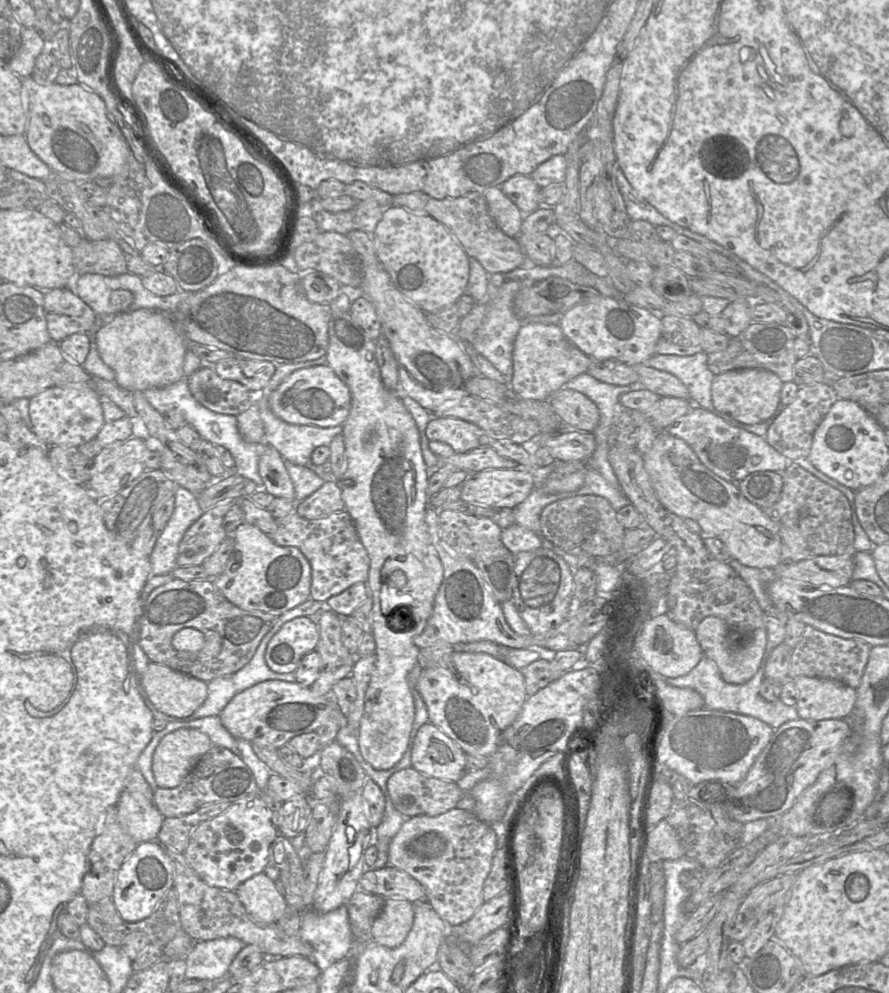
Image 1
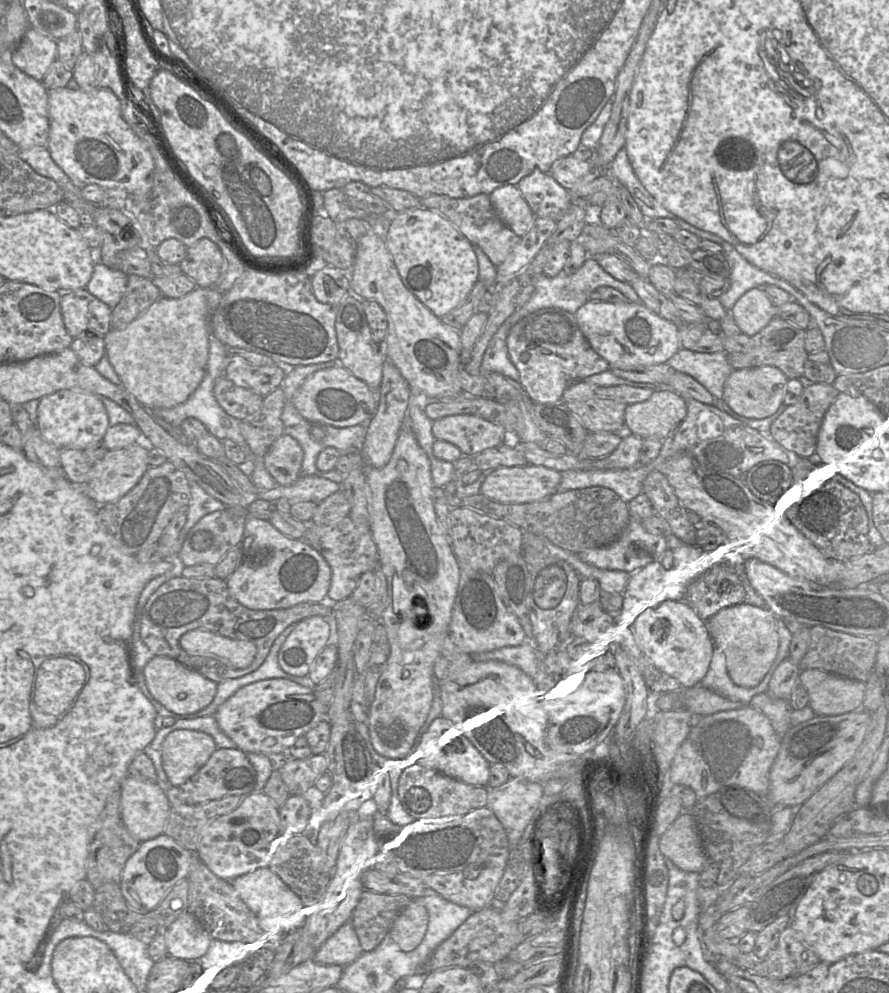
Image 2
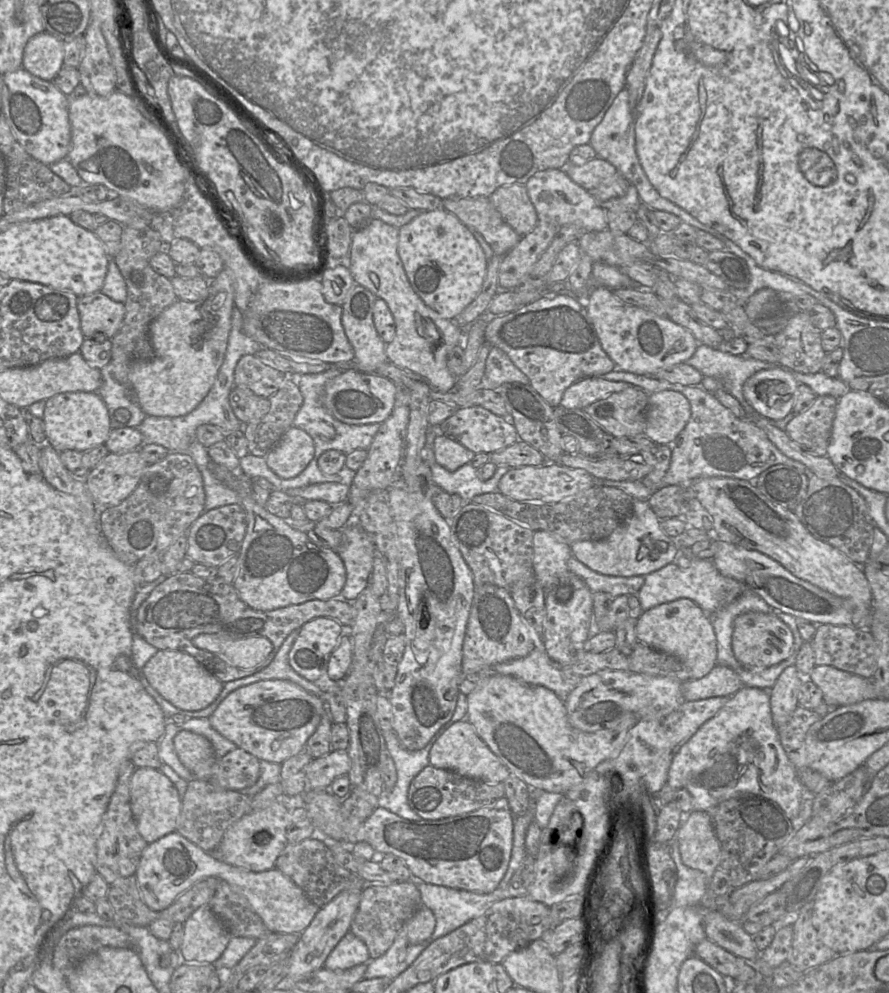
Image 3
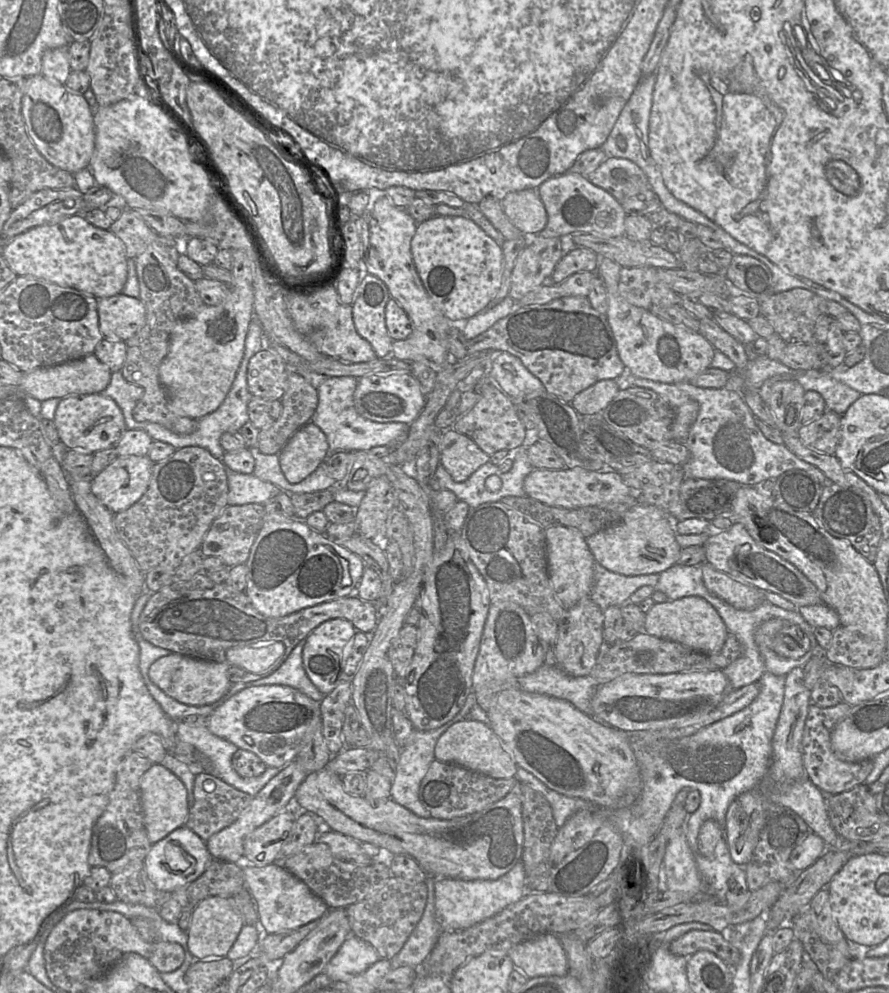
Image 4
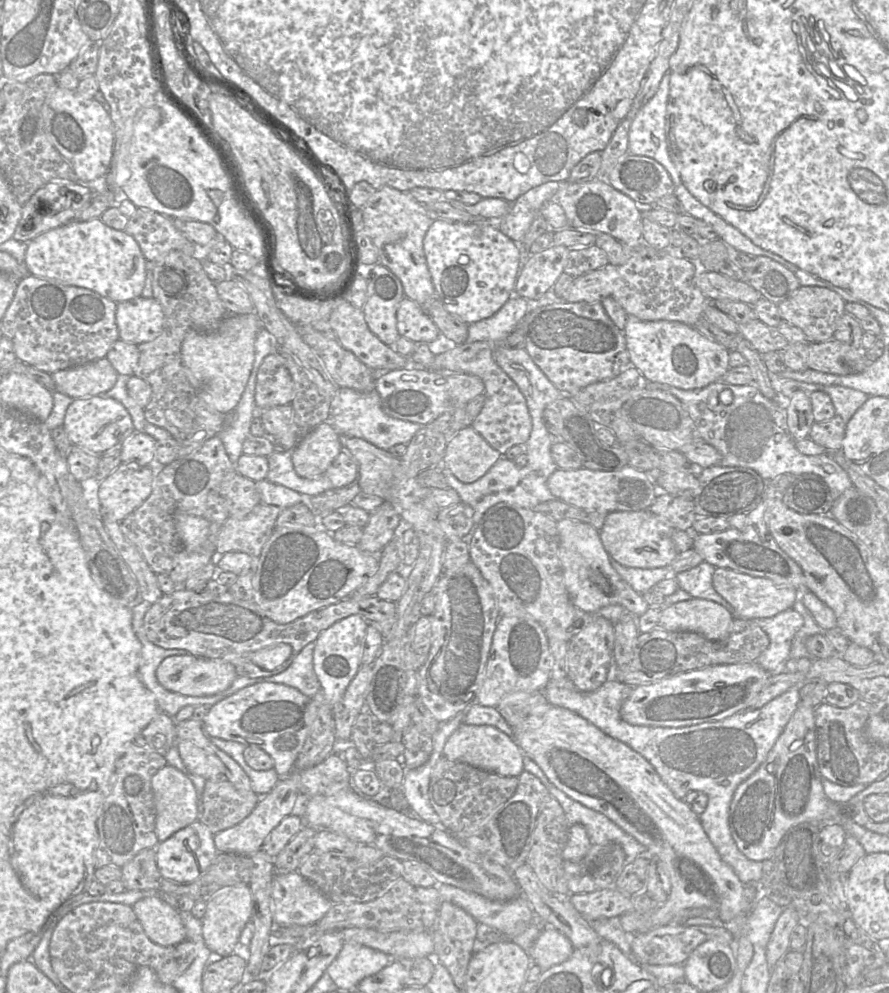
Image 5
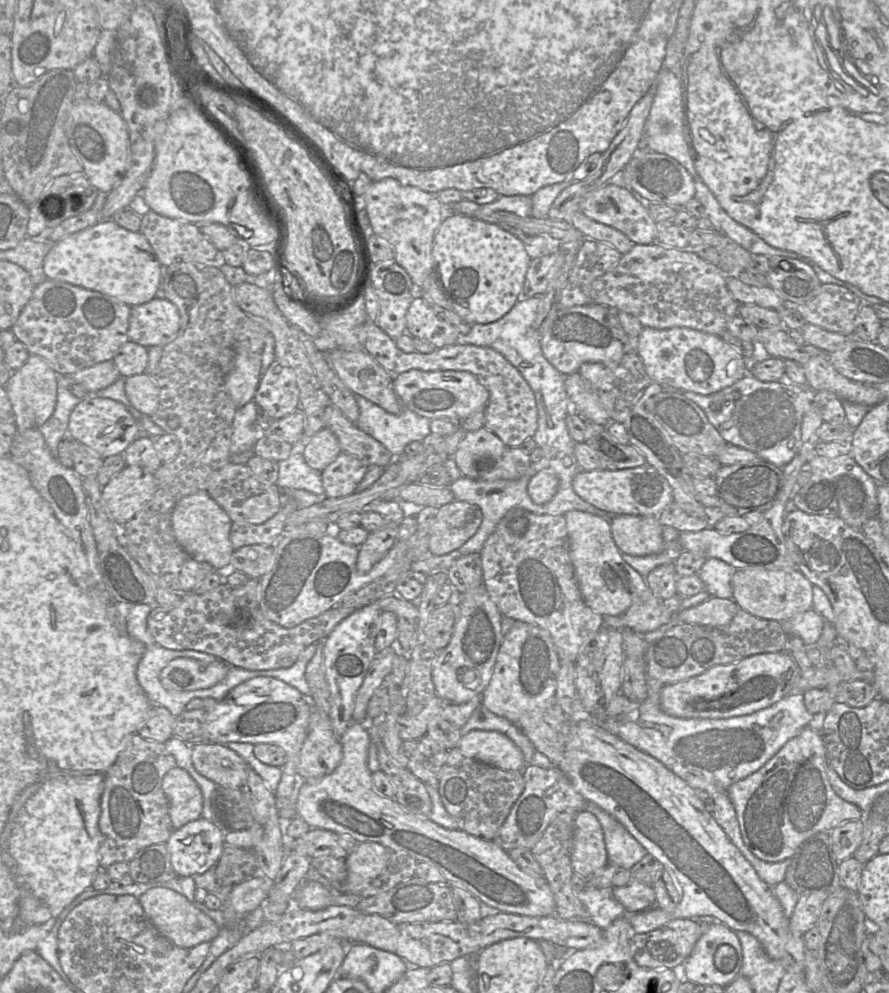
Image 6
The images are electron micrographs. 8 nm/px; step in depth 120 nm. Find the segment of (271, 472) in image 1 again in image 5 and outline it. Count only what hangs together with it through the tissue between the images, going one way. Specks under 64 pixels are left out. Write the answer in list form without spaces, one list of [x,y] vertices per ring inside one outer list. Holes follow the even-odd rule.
[[[323,422],[292,450],[294,470],[303,478],[321,476],[341,451],[339,434],[329,422]]]

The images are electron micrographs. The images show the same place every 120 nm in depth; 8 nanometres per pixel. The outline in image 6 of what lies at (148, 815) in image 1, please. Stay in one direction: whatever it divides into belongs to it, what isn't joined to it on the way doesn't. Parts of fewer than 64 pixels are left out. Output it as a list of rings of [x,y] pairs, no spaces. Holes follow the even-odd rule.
[[[180,767],[169,770],[162,780],[162,788],[168,799],[175,830],[202,816],[201,788],[186,770]]]

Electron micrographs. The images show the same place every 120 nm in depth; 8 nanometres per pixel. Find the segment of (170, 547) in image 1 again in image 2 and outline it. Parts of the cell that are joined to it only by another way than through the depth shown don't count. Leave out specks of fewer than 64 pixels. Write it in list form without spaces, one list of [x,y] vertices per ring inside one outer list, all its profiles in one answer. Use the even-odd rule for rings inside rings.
[[[190,481],[191,500],[188,508],[187,522],[181,531],[181,543],[184,543],[190,530],[206,515],[224,510],[227,506],[209,495],[196,482]]]

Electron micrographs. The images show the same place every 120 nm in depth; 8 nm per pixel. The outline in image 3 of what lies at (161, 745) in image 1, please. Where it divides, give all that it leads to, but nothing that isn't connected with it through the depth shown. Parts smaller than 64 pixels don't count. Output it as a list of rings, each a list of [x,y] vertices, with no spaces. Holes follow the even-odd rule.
[[[180,731],[174,737],[174,748],[181,763],[195,778],[209,779],[216,757],[206,737],[190,731]]]

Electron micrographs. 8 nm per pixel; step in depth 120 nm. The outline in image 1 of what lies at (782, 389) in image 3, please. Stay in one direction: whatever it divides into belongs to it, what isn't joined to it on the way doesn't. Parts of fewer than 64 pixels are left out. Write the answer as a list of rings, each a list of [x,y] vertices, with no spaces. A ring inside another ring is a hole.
[[[738,369],[714,375],[711,385],[711,398],[714,407],[730,414],[744,424],[758,424],[766,421],[779,407],[782,380],[765,369]]]

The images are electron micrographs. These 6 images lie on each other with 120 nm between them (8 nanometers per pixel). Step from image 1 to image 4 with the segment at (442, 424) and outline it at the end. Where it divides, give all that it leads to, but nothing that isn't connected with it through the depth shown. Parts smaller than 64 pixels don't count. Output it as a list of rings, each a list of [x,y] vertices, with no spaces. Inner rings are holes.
[[[492,380],[485,383],[481,399],[452,426],[455,431],[471,438],[486,454],[520,447],[526,438],[526,427],[520,420],[516,405]]]

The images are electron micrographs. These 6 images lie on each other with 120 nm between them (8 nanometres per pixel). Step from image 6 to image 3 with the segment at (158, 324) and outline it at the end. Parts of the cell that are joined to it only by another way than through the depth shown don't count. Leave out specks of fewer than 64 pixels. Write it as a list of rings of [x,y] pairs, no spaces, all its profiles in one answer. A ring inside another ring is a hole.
[[[102,292],[79,296],[77,308],[85,339],[98,342],[111,339],[120,329],[125,316],[124,303],[116,302]]]

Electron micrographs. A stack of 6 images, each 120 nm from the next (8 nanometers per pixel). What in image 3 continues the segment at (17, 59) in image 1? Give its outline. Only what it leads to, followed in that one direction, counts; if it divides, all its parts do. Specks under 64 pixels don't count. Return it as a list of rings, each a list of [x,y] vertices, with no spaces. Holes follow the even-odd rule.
[[[42,32],[34,35],[23,52],[22,68],[34,76],[52,81],[64,66],[64,42]]]

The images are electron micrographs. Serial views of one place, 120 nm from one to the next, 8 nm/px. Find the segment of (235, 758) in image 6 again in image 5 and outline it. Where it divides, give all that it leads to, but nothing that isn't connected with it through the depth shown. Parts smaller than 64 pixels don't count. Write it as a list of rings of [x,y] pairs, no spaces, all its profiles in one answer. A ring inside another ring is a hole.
[[[177,739],[175,744],[187,770],[205,780],[225,779],[225,766],[215,755],[190,741]]]

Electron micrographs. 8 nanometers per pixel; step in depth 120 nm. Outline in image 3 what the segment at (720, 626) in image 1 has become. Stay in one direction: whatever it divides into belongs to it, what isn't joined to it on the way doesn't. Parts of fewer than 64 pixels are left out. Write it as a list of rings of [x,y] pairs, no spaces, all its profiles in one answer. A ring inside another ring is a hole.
[[[748,611],[734,619],[732,650],[746,668],[765,668],[780,663],[794,653],[791,629],[774,612]]]

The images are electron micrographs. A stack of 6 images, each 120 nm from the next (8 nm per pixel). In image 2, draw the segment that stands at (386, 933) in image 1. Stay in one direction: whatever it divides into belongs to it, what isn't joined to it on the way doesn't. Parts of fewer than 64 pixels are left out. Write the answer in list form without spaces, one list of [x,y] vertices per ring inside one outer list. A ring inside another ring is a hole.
[[[411,899],[395,918],[388,935],[402,951],[410,951],[424,938],[427,925],[426,908]]]

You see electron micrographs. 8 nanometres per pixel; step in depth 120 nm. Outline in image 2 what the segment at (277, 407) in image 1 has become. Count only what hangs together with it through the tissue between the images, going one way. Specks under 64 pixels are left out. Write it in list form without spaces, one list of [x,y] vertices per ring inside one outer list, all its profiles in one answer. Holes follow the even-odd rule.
[[[344,367],[313,373],[293,397],[294,406],[305,419],[340,428],[367,424],[375,414],[378,402],[378,390],[371,389]]]

